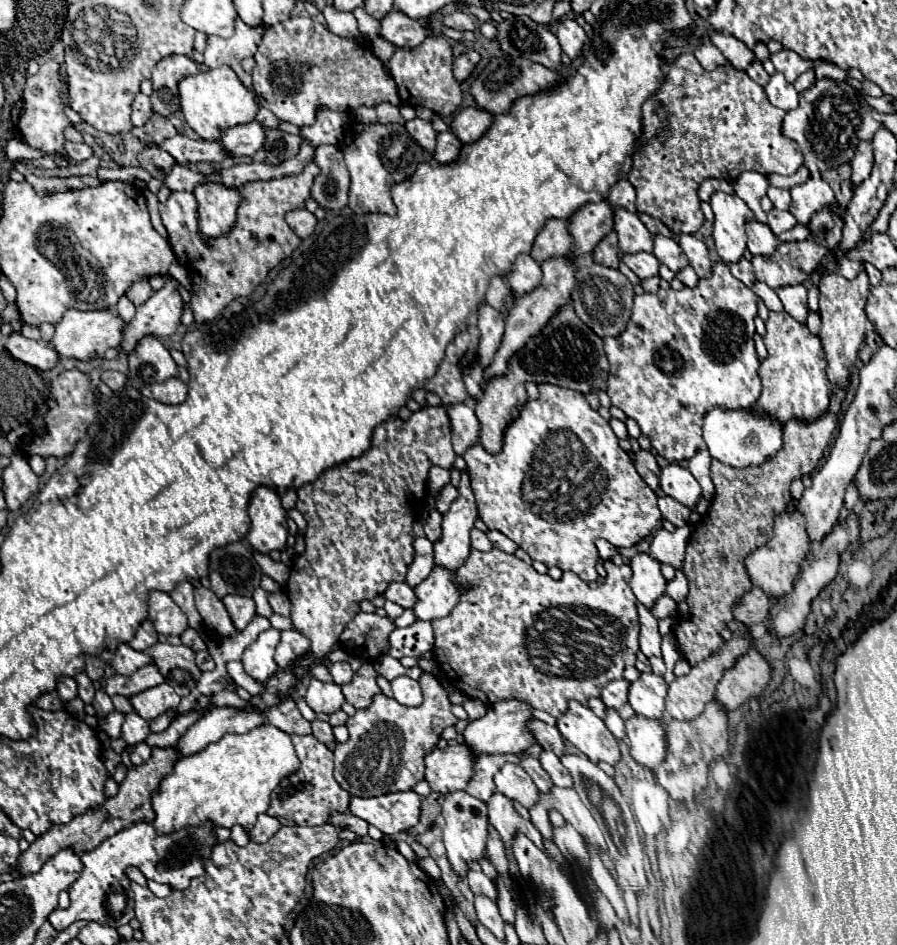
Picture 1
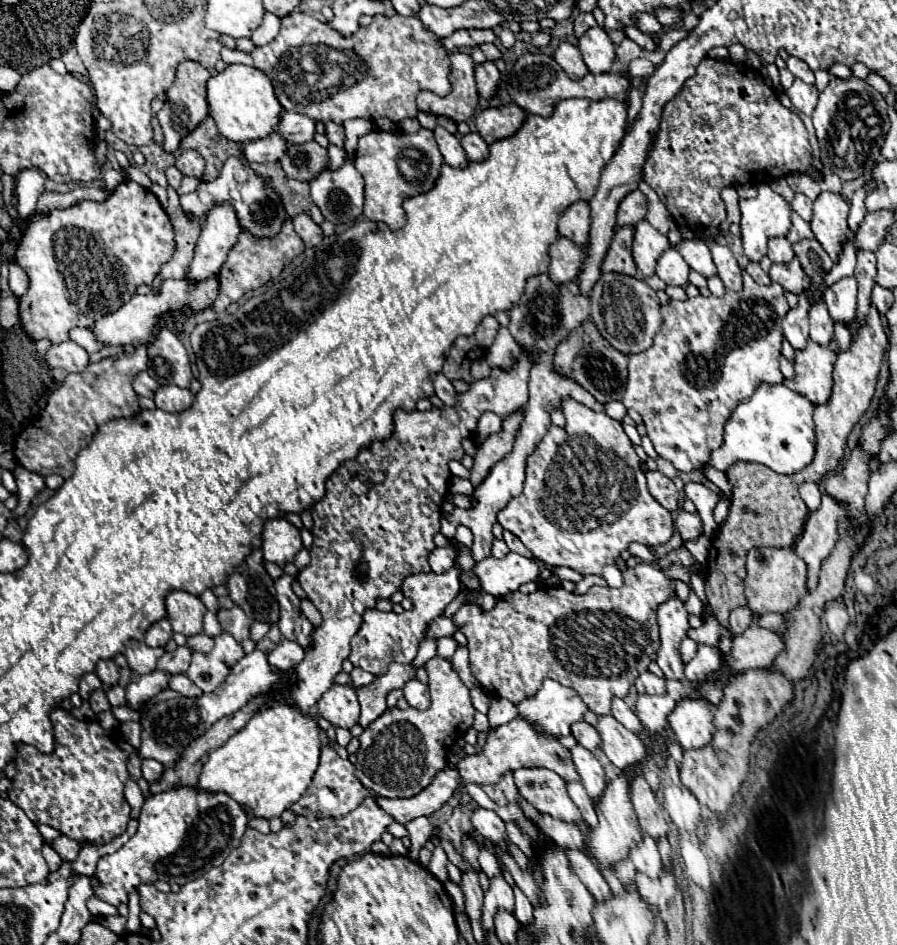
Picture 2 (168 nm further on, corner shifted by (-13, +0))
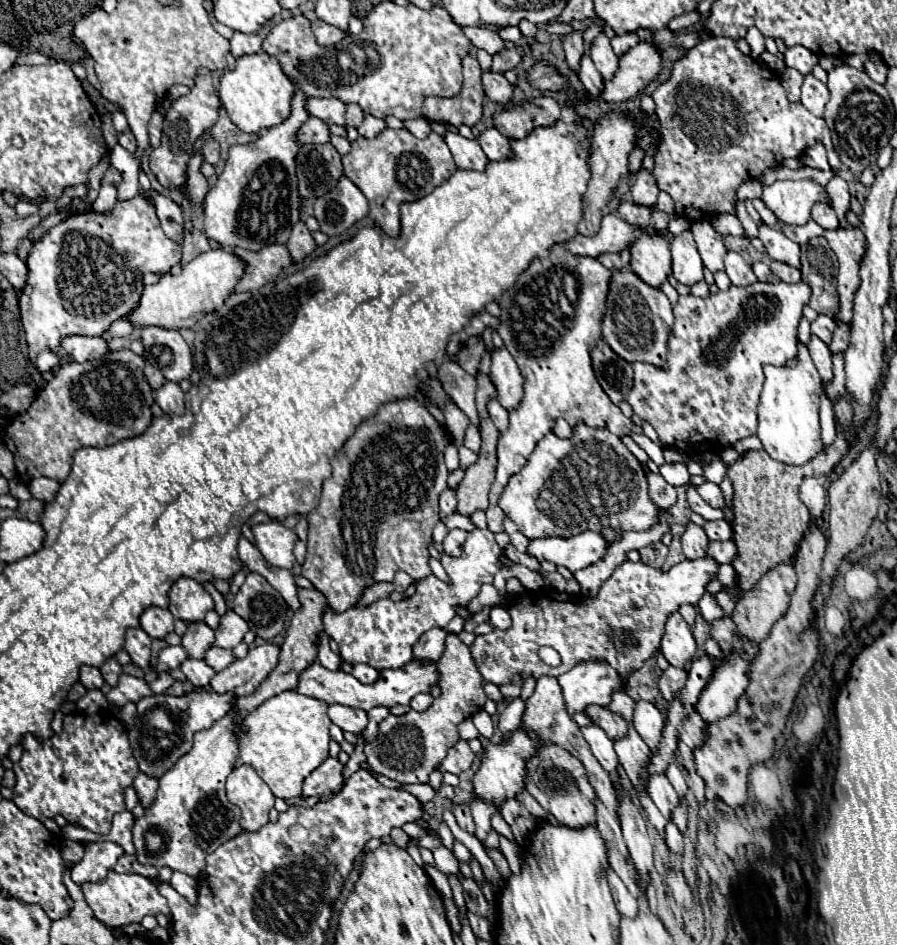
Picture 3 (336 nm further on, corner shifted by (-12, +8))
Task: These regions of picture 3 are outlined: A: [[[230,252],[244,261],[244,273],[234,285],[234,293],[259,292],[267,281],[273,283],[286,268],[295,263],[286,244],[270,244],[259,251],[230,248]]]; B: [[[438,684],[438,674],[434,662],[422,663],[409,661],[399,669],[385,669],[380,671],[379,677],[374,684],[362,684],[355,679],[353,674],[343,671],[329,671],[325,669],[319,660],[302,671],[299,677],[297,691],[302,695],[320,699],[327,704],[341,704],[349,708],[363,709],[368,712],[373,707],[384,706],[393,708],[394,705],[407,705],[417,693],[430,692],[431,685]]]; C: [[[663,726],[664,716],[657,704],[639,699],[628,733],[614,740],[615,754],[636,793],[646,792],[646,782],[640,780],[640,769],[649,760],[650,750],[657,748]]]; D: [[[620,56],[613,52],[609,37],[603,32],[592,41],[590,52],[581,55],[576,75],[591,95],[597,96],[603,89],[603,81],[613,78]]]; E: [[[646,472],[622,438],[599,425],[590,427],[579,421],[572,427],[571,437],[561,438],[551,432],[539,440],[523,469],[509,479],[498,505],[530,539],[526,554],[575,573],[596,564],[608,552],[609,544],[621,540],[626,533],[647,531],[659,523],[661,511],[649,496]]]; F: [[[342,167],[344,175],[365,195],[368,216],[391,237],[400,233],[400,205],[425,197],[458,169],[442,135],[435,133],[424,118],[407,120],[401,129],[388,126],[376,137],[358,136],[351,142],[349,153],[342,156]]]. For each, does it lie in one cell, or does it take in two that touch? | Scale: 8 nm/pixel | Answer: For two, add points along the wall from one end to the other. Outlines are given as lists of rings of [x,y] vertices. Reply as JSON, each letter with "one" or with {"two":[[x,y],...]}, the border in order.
{"A":"one","B":"one","C":{"two":[[631,725],[640,737],[650,749]]},"D":{"two":[[589,54],[596,70],[604,79]]},"E":{"two":[[530,540],[544,536],[568,537],[591,529],[610,543]]},"F":{"two":[[404,128],[418,138],[425,136],[431,129]]}}

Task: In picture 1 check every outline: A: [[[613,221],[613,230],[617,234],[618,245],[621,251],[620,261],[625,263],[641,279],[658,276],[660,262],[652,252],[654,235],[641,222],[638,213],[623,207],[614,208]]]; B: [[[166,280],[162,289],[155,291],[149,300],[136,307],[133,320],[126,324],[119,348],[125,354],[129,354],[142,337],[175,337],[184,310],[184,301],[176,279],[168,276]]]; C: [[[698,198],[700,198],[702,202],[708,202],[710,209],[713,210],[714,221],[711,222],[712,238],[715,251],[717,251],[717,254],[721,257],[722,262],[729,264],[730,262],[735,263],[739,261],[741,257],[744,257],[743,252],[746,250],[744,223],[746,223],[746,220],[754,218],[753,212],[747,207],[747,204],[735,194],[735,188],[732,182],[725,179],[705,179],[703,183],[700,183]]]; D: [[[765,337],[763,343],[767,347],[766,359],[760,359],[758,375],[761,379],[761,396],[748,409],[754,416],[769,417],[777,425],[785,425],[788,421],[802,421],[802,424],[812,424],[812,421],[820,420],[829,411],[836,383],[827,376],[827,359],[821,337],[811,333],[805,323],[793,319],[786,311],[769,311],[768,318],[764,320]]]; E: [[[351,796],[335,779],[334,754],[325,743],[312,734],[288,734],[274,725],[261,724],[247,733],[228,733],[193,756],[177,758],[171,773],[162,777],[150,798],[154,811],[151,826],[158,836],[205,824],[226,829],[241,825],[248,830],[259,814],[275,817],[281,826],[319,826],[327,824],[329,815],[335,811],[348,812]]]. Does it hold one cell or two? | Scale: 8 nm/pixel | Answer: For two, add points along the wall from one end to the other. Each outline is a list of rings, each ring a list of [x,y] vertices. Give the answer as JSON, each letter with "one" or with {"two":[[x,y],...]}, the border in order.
{"A":{"two":[[621,252],[631,253],[641,250],[651,252]]},"B":"one","C":{"two":[[734,194],[715,191],[709,197],[709,201]]},"D":"one","E":{"two":[[290,734],[289,736],[299,764],[293,772],[283,776],[270,793],[266,813]]}}

